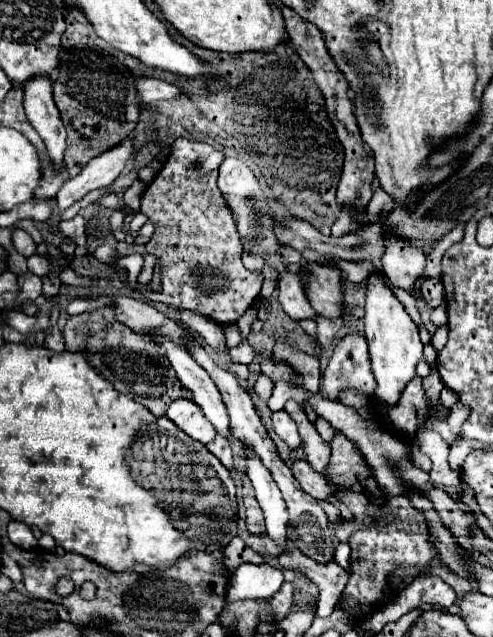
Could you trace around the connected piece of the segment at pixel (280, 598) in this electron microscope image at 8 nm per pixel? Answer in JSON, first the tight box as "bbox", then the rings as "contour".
{"bbox":[270,583,292,621],"contour":[[[284,583],[278,593],[270,599],[270,605],[272,605],[272,611],[274,611],[274,621],[280,621],[286,617],[286,613],[290,613],[292,609],[292,585],[290,583]]]}

